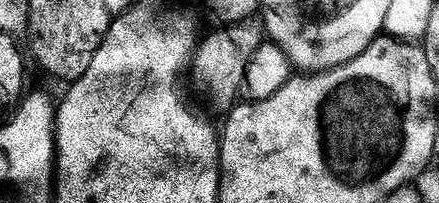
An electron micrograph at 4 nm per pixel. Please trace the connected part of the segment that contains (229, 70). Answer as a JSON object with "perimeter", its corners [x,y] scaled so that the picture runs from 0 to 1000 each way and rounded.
{"perimeter":[[[569,84],[542,113],[497,128],[492,143],[497,153],[481,158],[469,192],[465,177],[442,246],[435,374],[440,369],[442,419],[485,502],[487,537],[513,557],[542,502],[551,463],[563,310],[599,202],[599,113],[592,89]]]}

